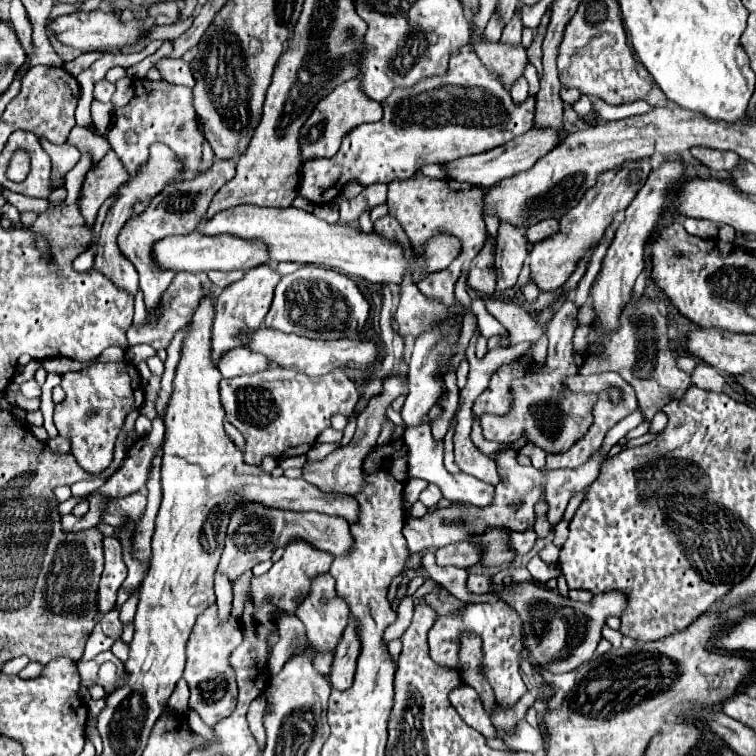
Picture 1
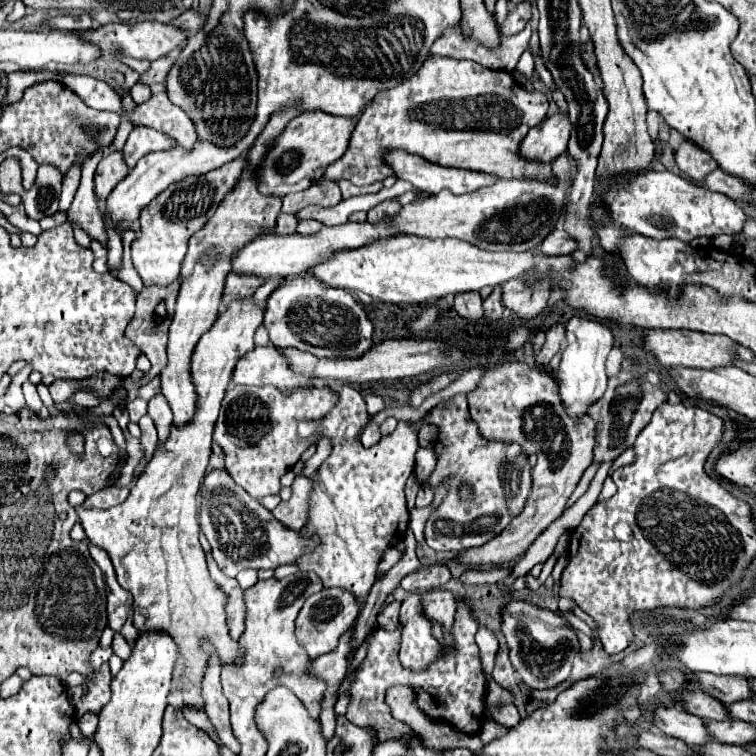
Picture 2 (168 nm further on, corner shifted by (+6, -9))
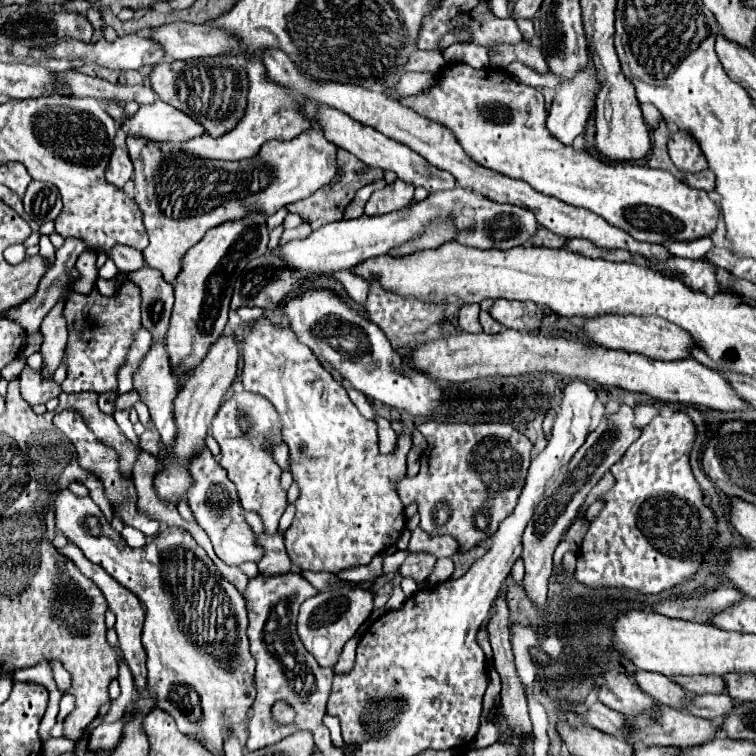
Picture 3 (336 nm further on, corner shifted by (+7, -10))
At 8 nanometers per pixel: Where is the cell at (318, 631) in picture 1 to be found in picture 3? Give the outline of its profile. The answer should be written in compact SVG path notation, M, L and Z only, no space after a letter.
M340 588L340 590L316 594L300 606L300 616L298 616L300 640L306 646L306 650L316 658L316 662L332 668L342 652L342 646L356 634L356 630L370 616L370 612L372 612L370 590Z

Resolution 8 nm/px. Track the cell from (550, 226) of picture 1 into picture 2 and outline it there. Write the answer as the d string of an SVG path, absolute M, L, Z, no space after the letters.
M553 231L545 237L541 251L547 255L571 255L577 251L577 243L567 231Z

